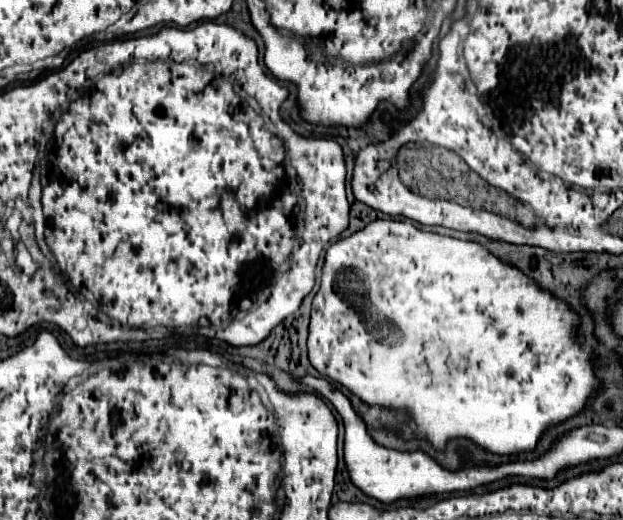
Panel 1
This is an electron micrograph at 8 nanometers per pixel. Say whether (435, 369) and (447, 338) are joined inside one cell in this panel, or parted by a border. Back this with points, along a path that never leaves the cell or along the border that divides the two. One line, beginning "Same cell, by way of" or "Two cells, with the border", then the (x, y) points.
Same cell, by way of (444, 354)

